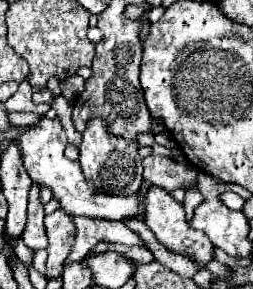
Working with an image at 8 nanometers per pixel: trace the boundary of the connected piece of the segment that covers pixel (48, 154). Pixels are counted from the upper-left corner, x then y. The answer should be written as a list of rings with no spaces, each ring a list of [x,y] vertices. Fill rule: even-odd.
[[[44,117],[38,125],[30,127],[30,131],[22,133],[20,139],[16,141],[18,145],[22,145],[22,159],[32,181],[38,181],[42,187],[50,187],[54,193],[54,199],[60,201],[62,209],[68,215],[86,215],[92,219],[108,219],[108,221],[124,221],[124,219],[134,219],[138,215],[138,209],[140,209],[138,193],[130,197],[98,193],[98,189],[84,179],[78,161],[66,159],[64,149],[68,145],[68,139],[60,125],[60,119]]]

